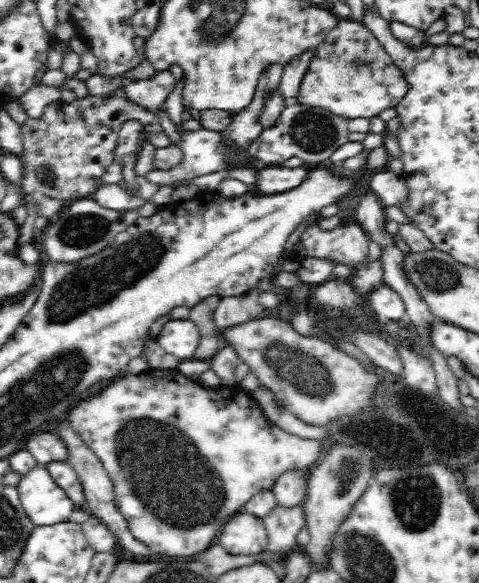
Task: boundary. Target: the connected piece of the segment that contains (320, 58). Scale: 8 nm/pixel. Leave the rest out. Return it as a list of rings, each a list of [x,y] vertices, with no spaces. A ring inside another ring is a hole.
[[[340,19],[312,54],[296,103],[322,107],[344,119],[372,119],[404,99],[408,93],[404,78],[372,30],[356,20]]]

